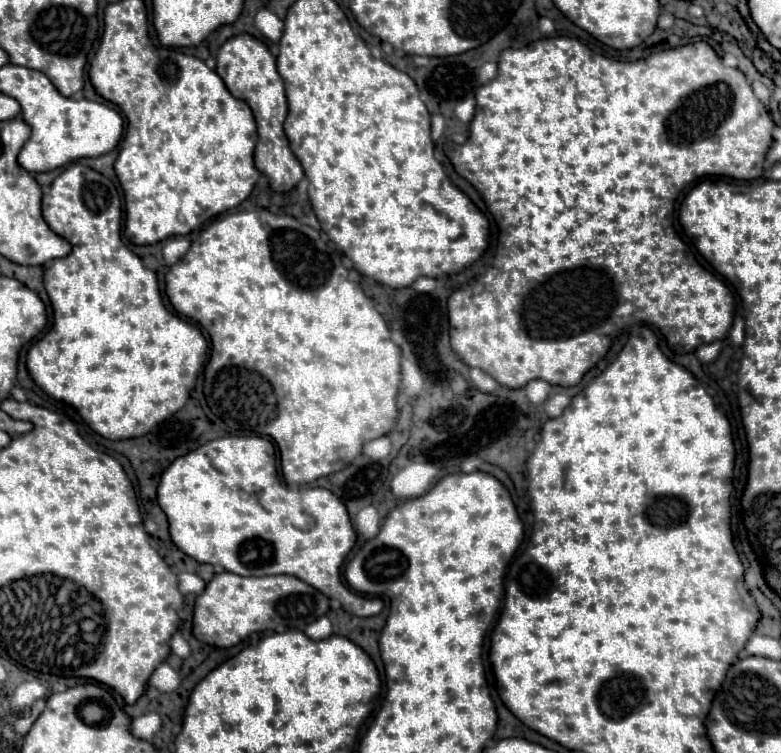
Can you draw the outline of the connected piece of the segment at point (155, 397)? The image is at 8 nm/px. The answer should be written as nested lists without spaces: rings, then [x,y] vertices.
[[[74,163],[70,165],[66,171],[62,171],[62,175],[52,183],[52,191],[44,197],[42,201],[42,217],[44,221],[48,223],[48,227],[60,235],[62,239],[66,239],[70,245],[72,245],[72,253],[62,257],[62,259],[54,259],[50,263],[50,267],[46,269],[44,273],[44,289],[50,297],[50,303],[52,303],[52,309],[54,309],[54,323],[50,327],[50,331],[38,339],[30,349],[28,349],[28,355],[26,355],[26,369],[30,373],[30,377],[34,379],[34,383],[44,391],[48,393],[50,397],[58,399],[58,401],[66,401],[70,405],[74,405],[78,409],[78,413],[82,415],[82,419],[102,437],[106,439],[132,439],[132,437],[142,437],[146,433],[150,433],[158,423],[162,423],[164,419],[168,419],[170,415],[174,415],[176,411],[180,411],[190,395],[190,389],[194,387],[196,383],[196,377],[198,377],[198,371],[200,367],[204,365],[208,355],[208,342],[206,337],[202,335],[202,331],[180,319],[178,315],[170,313],[166,309],[166,305],[162,303],[162,297],[160,297],[160,289],[158,289],[158,281],[156,281],[156,273],[146,269],[140,261],[140,257],[136,257],[134,253],[130,253],[122,239],[120,239],[120,219],[122,219],[122,209],[120,209],[120,195],[116,191],[116,187],[112,185],[112,181],[108,181],[104,175],[96,173],[94,169],[86,167],[86,165],[80,165],[80,163]]]

